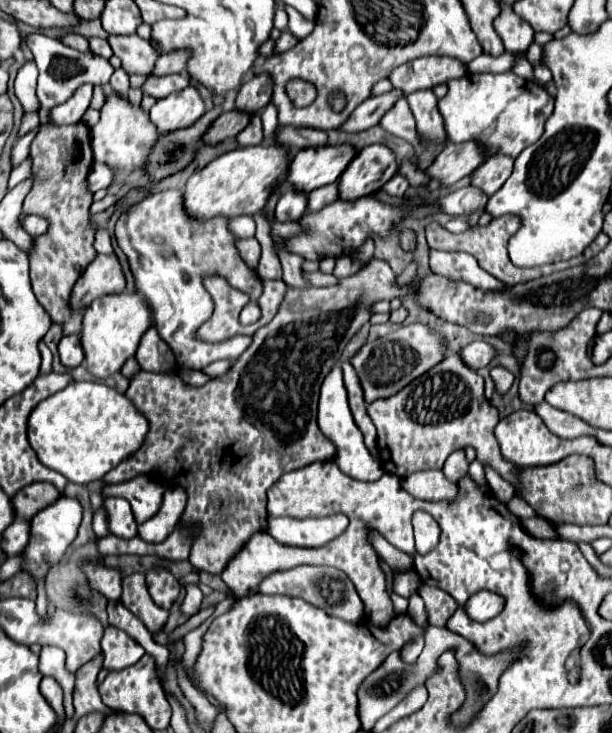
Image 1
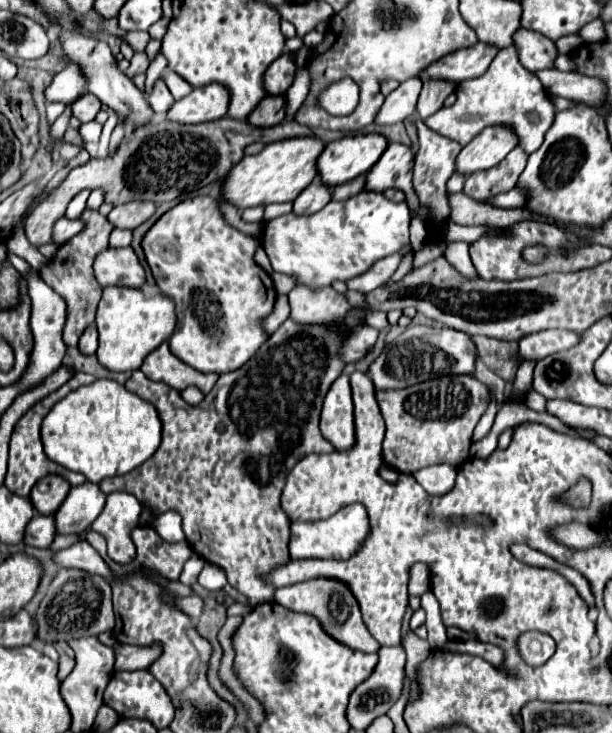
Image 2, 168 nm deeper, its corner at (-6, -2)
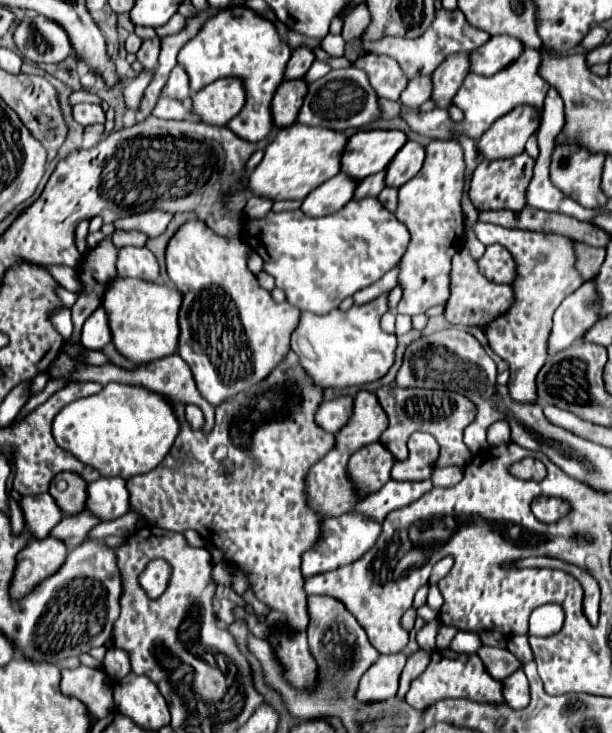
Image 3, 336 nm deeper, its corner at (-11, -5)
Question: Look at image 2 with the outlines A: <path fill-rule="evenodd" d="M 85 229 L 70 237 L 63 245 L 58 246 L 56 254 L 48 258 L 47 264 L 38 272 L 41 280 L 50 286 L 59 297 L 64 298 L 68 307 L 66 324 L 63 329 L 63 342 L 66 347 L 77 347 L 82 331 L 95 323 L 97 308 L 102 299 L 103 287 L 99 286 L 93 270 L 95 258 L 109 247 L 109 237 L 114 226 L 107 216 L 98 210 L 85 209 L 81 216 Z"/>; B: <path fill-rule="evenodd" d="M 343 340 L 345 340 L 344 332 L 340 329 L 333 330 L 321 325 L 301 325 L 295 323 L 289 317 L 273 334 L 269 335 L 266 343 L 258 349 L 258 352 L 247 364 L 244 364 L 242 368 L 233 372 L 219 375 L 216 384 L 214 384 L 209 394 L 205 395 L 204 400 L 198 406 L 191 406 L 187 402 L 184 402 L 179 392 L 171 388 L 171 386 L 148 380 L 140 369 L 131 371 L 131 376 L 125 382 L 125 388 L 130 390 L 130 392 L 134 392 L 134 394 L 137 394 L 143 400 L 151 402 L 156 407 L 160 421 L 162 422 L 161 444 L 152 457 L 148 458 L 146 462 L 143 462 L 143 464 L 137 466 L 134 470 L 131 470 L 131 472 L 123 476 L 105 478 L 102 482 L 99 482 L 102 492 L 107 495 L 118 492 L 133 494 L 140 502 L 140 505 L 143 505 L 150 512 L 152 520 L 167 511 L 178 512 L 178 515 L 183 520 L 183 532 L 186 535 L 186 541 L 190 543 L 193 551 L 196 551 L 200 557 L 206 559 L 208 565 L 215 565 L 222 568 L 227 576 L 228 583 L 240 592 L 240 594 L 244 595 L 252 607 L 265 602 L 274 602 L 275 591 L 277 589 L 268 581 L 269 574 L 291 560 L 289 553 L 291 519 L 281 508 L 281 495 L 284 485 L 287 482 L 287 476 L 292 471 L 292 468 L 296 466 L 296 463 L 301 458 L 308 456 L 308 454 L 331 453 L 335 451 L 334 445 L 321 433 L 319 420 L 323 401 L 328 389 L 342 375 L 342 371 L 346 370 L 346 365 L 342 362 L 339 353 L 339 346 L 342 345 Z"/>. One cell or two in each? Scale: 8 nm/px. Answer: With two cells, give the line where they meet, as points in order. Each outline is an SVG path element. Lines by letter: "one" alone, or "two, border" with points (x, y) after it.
A: one
B: one

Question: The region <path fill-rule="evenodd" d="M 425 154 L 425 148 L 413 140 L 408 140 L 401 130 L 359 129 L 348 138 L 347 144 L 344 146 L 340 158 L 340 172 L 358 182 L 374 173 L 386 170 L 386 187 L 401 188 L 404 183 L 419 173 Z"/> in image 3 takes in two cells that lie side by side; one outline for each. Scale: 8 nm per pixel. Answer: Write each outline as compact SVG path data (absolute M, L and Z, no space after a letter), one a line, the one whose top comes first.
M359 129L344 146L340 172L358 182L384 171L407 140L401 130Z
M407 140L387 165L386 187L401 188L421 170L425 159L425 148L413 140Z

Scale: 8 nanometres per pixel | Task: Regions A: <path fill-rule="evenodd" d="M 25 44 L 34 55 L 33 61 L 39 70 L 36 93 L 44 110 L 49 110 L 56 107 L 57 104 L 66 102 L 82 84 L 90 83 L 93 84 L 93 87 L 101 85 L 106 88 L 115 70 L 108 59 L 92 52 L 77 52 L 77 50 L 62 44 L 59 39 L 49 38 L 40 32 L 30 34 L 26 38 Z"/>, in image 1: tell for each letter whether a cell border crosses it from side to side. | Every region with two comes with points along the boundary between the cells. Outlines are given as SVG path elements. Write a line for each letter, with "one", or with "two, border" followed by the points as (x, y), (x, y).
A: one

